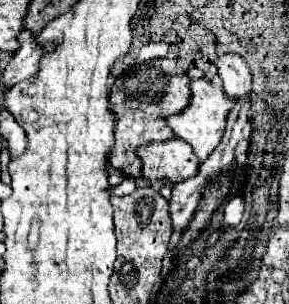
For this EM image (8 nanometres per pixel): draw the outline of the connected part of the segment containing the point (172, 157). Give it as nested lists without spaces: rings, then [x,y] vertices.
[[[180,138],[168,142],[150,142],[138,152],[142,158],[142,172],[148,180],[164,180],[178,184],[192,178],[200,170],[200,162],[192,146]]]

